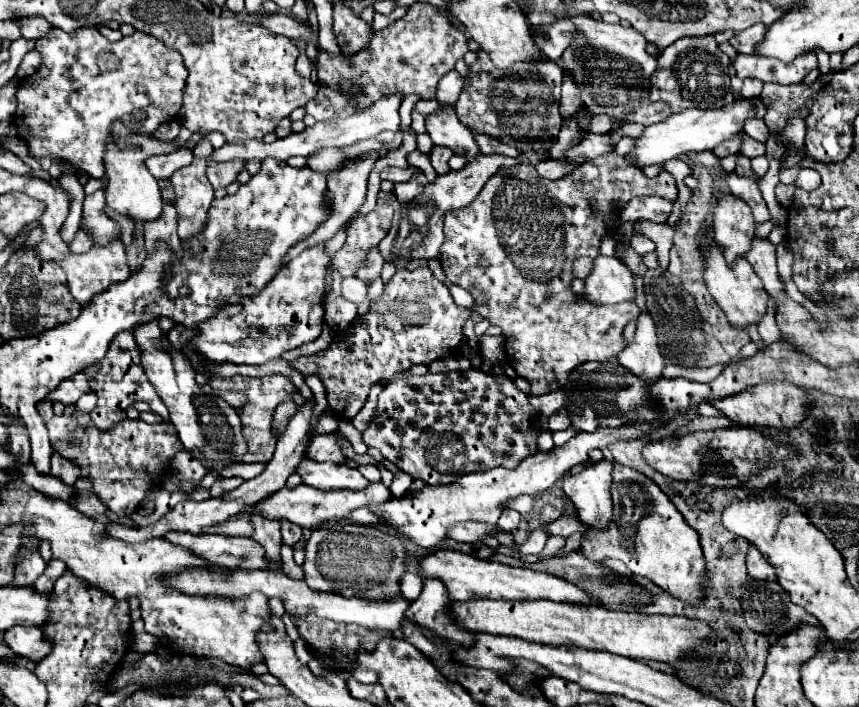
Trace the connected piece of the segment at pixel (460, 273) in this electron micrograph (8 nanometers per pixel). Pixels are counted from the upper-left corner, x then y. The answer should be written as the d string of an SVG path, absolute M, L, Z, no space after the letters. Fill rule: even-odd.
M608 154L580 164L570 176L560 180L542 178L532 164L512 166L510 170L502 170L502 174L494 174L470 206L446 214L446 242L440 256L442 270L452 284L466 288L474 296L474 310L478 310L482 318L486 318L492 326L502 328L508 362L518 376L530 382L532 396L558 390L580 364L616 358L624 348L622 330L630 320L640 316L638 306L635 302L601 306L586 302L586 298L572 292L572 264L580 254L598 256L602 238L612 234L614 226L622 224L620 214L624 204L628 204L634 196L646 194L662 194L664 198L674 200L678 194L674 176L662 168L656 178L648 178L642 170L630 166L622 156Z

